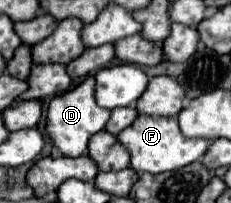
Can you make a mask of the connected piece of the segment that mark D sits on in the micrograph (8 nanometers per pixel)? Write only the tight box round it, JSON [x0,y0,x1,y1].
[46,76,110,156]

